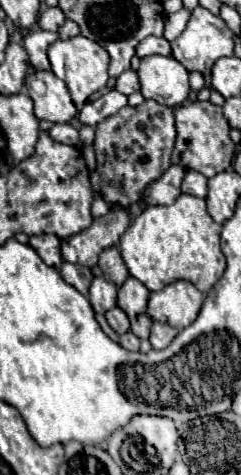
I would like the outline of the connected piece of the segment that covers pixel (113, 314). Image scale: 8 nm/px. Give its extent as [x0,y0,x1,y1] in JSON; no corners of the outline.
[105,306,129,334]

